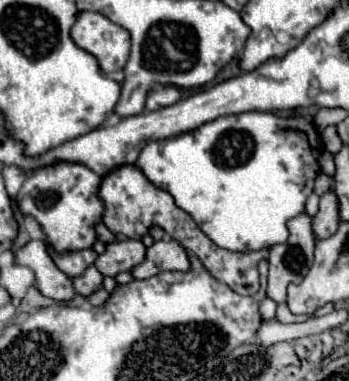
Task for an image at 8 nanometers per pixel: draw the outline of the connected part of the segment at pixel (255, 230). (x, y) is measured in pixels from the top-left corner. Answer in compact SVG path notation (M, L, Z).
M255 111L225 115L195 131L181 133L181 137L149 141L135 165L149 181L153 181L153 185L171 193L175 203L185 209L201 231L219 247L229 251L269 249L287 241L289 231L285 223L291 217L305 213L305 201L313 193L313 183L319 175L317 159L323 147L315 127L305 127L305 123L307 121L301 117L281 117Z

